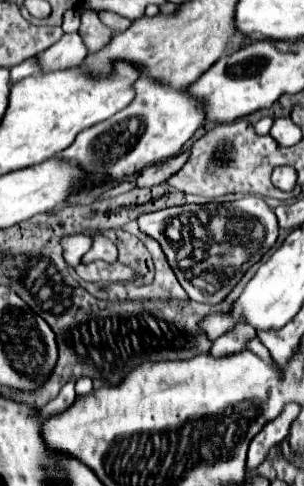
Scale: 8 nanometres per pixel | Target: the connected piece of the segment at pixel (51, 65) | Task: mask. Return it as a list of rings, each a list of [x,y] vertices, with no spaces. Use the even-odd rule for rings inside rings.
[[[78,31],[62,35],[58,43],[54,43],[44,53],[36,55],[42,61],[44,71],[58,71],[58,69],[70,69],[84,63],[88,55],[88,49],[82,41],[82,35]]]

